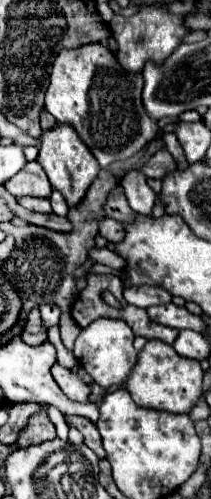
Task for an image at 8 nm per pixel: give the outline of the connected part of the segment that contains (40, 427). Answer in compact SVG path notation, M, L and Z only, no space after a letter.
M42 405L42 411L30 419L30 425L24 431L20 431L18 445L20 447L30 447L30 445L38 445L42 441L54 439L54 437L56 437L56 429L46 415L46 407Z

